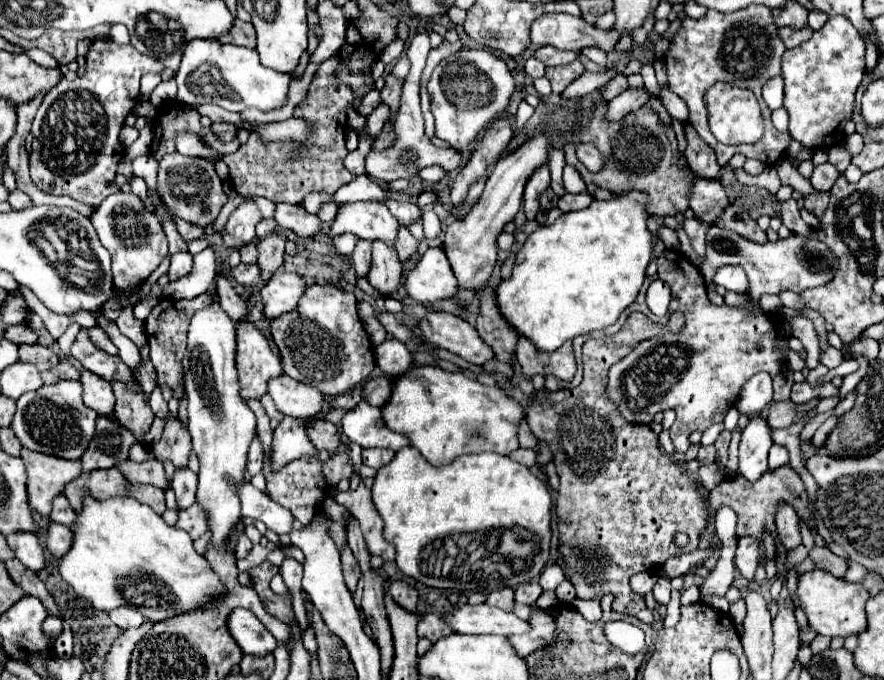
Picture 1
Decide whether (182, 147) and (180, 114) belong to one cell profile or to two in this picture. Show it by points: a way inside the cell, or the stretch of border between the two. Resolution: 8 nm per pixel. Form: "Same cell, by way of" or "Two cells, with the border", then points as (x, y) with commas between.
Two cells, with the border (177, 152), (177, 135), (191, 132), (199, 135), (209, 149), (216, 151), (219, 159)

